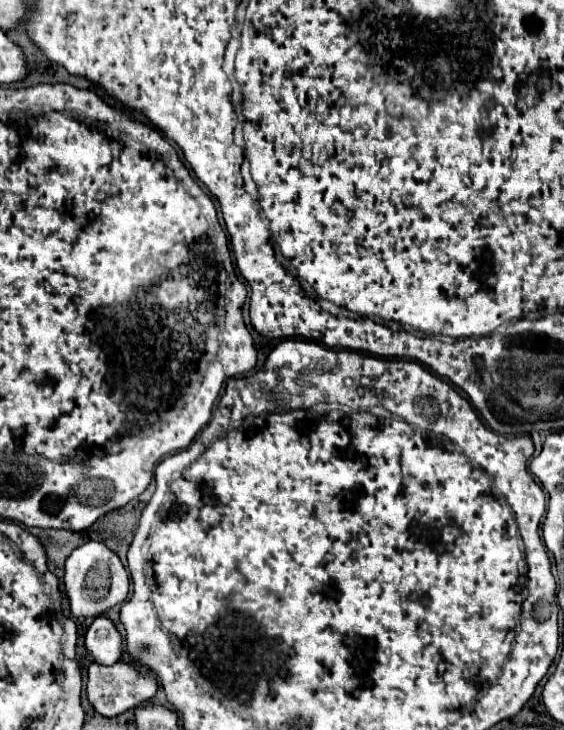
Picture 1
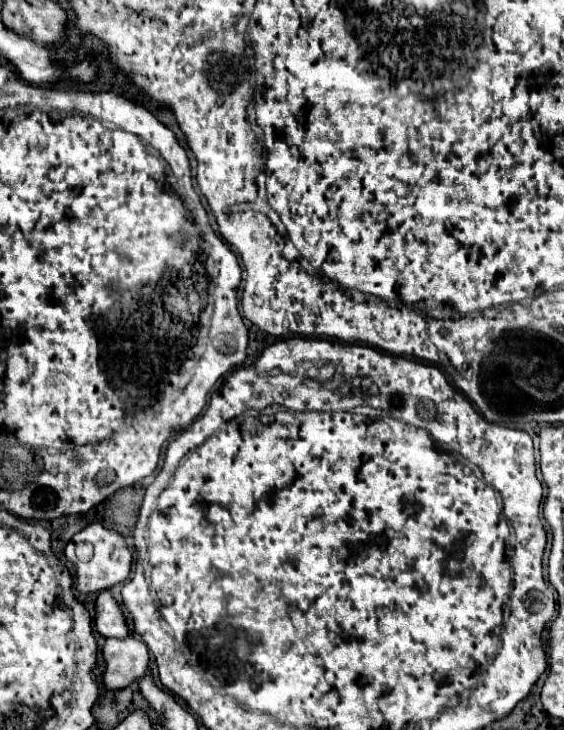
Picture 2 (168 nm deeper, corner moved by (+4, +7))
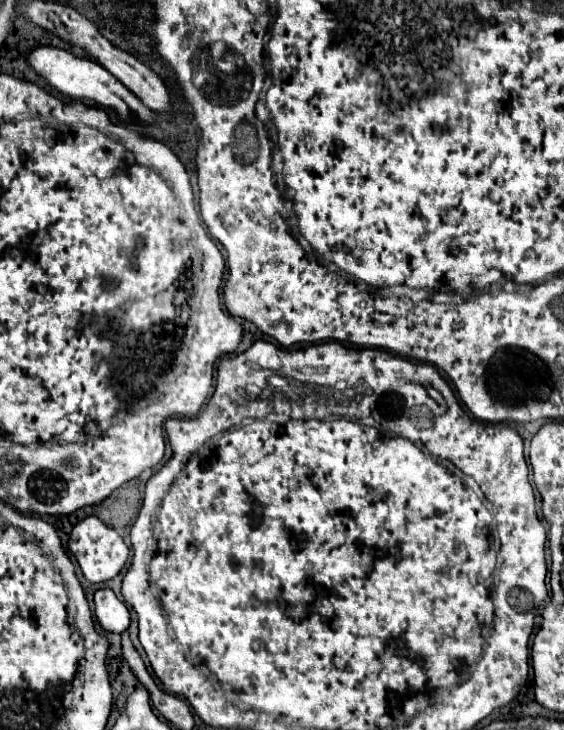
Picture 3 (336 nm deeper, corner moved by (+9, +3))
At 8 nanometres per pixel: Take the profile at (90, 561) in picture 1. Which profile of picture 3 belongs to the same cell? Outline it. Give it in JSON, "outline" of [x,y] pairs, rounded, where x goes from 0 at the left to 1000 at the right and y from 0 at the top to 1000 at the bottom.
{"outline":[[[154,707],[129,723],[119,748],[122,748],[122,756],[133,762],[140,778],[147,784],[147,792],[161,800],[183,800],[183,797],[204,792],[218,781],[218,775],[229,764],[229,751],[218,742],[218,737],[200,723],[190,723],[168,707]]]}

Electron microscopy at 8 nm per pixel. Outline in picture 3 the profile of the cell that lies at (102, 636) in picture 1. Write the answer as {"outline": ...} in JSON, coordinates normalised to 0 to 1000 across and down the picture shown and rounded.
{"outline":[[[176,805],[168,811],[168,847],[197,868],[218,868],[229,860],[229,836],[197,805]]]}

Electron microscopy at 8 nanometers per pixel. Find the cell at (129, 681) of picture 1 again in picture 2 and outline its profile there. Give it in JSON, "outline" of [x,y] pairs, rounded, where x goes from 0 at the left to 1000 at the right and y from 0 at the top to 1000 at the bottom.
{"outline":[[[238,871],[191,874],[184,882],[184,937],[195,945],[213,945],[234,937],[262,918],[262,888]]]}

